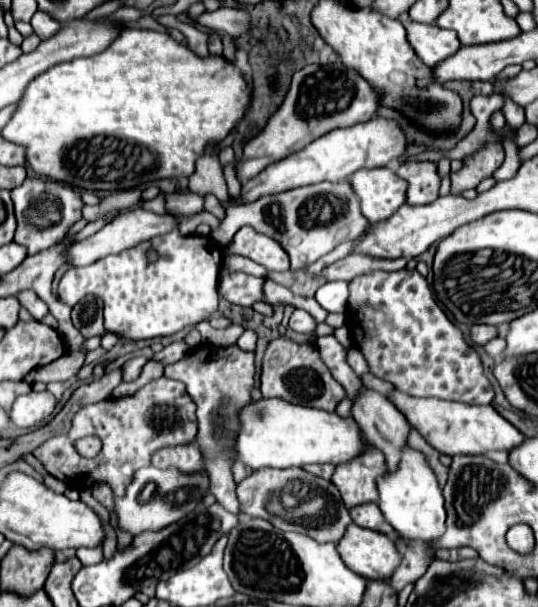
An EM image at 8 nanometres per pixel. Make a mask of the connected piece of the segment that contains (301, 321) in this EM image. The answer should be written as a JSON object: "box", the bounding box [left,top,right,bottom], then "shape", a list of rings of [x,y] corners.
{"box":[290,309,316,333],"shape":[[[296,309],[290,317],[290,329],[296,333],[312,333],[316,329],[316,321],[310,317],[310,313]]]}

